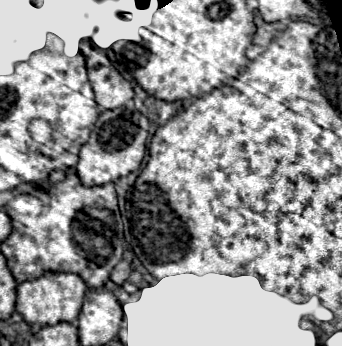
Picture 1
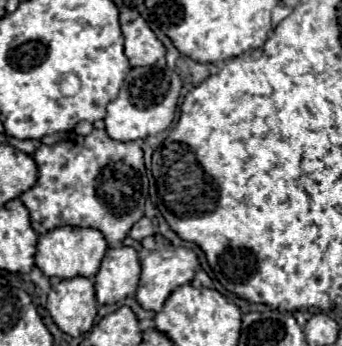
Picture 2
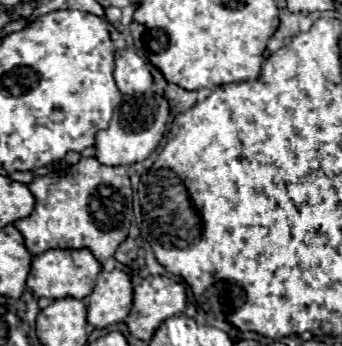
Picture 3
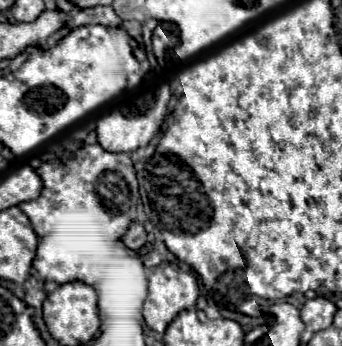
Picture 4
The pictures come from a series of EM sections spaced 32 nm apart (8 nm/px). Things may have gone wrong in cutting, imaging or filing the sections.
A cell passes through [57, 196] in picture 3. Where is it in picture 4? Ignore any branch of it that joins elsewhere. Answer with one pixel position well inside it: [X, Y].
[93, 189]

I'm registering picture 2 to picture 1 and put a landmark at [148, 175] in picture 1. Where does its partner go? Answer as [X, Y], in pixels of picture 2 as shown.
[178, 135]

